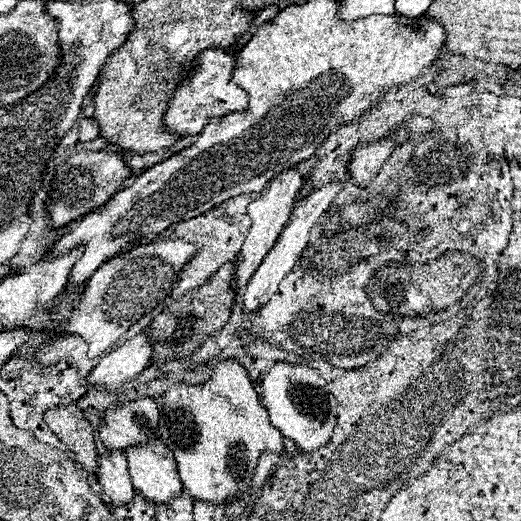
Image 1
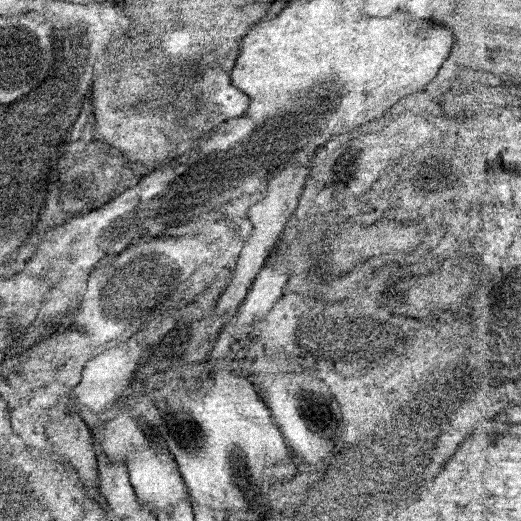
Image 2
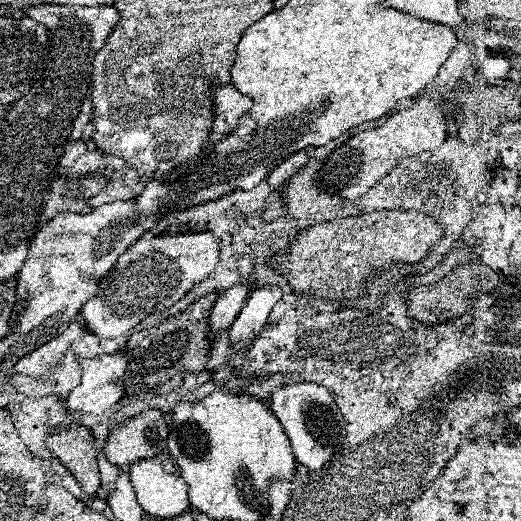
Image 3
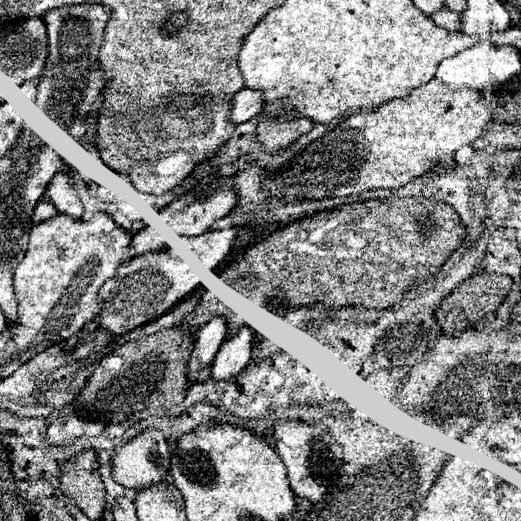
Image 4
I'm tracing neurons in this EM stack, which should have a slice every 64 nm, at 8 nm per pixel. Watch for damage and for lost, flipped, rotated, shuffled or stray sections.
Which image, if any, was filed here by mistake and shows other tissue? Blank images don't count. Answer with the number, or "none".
none

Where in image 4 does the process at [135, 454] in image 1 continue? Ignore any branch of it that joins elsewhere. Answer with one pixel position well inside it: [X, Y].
[161, 509]

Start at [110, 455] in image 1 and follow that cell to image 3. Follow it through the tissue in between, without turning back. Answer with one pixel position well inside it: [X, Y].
[126, 508]

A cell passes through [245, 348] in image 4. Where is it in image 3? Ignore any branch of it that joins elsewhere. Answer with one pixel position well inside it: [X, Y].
[260, 302]

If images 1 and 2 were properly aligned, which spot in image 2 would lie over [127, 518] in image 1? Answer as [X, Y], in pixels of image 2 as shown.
[124, 517]

